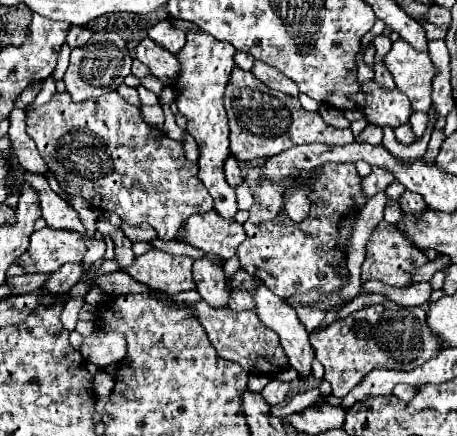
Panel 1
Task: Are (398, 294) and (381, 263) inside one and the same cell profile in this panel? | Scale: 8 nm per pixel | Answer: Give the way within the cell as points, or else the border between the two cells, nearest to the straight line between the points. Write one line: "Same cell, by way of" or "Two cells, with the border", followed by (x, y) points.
Two cells, with the border (363, 284), (366, 283), (366, 281), (371, 280), (378, 280), (382, 283), (385, 283), (386, 285), (394, 287), (405, 287), (406, 285), (410, 284)

